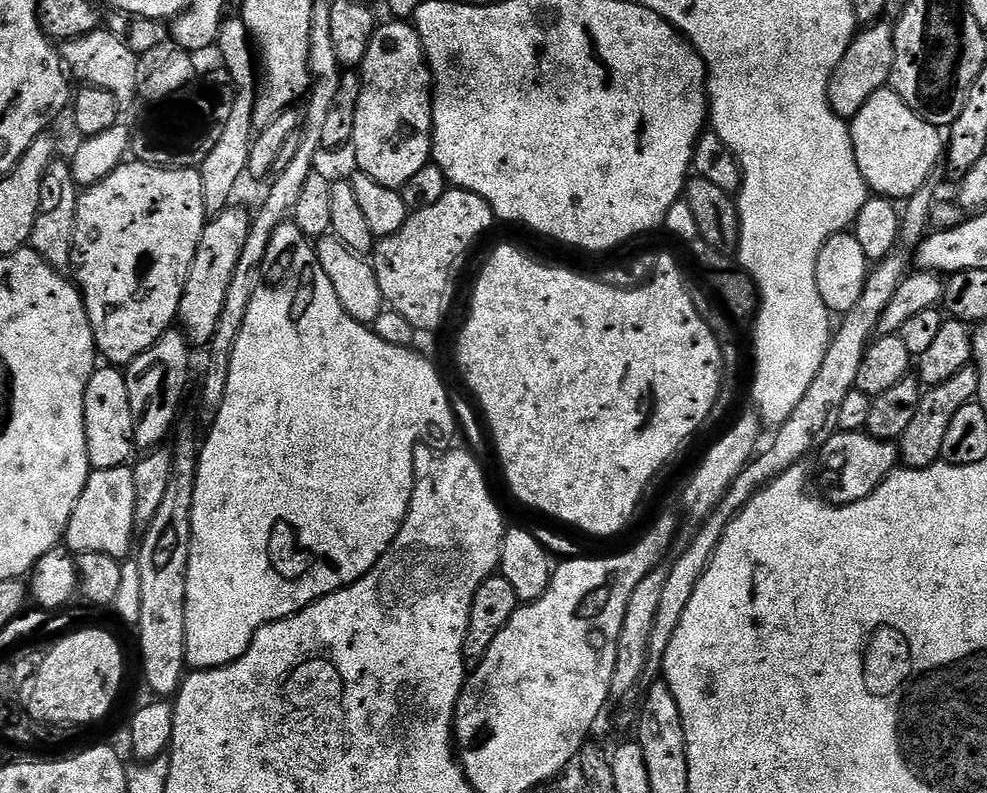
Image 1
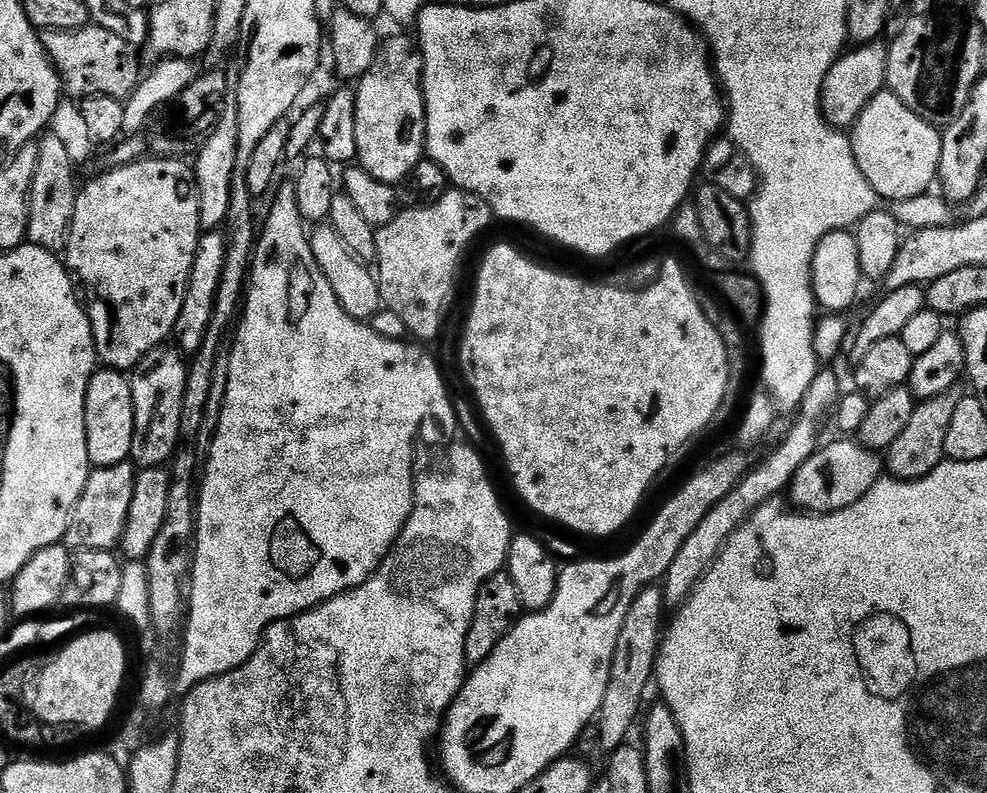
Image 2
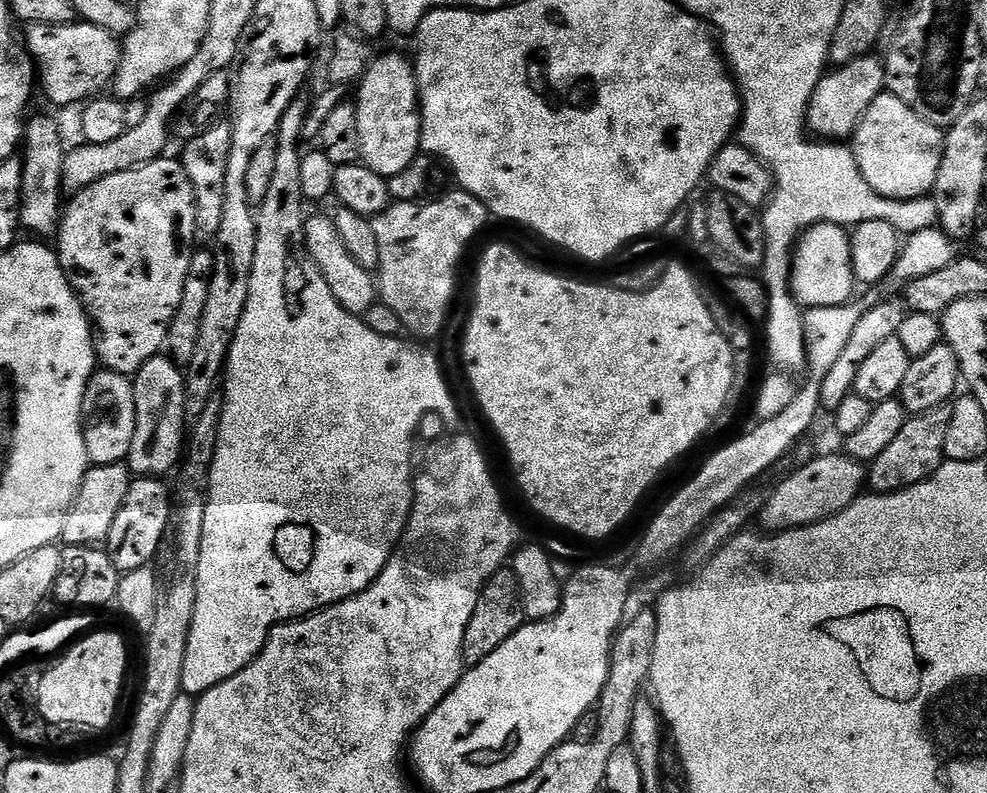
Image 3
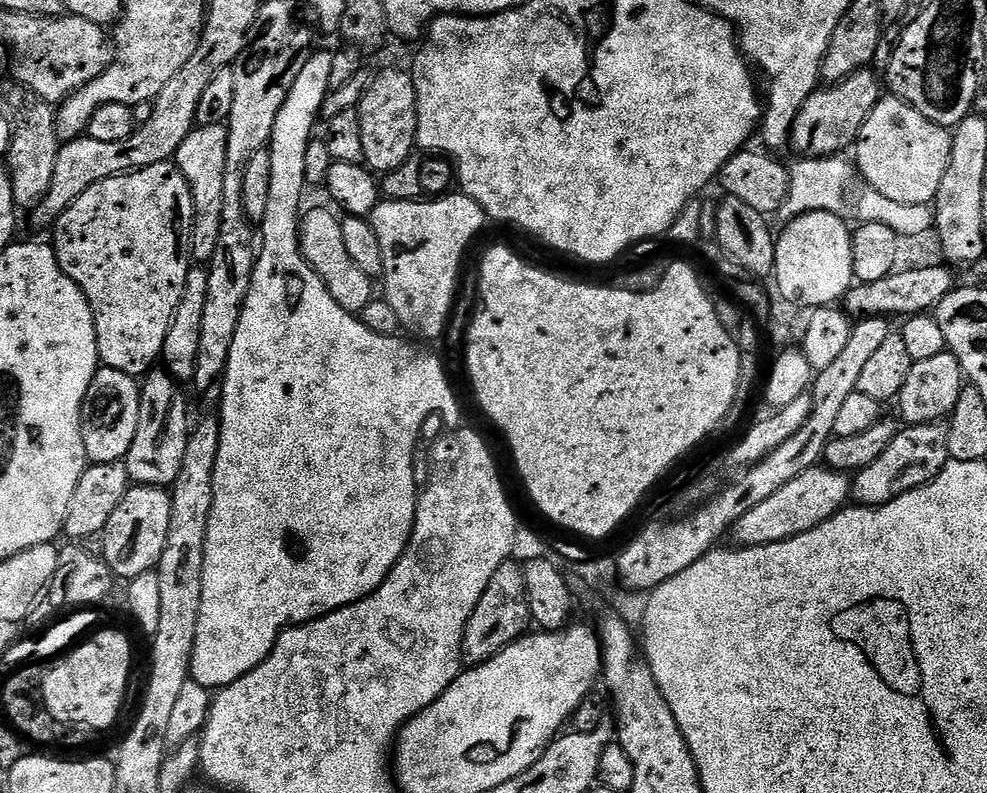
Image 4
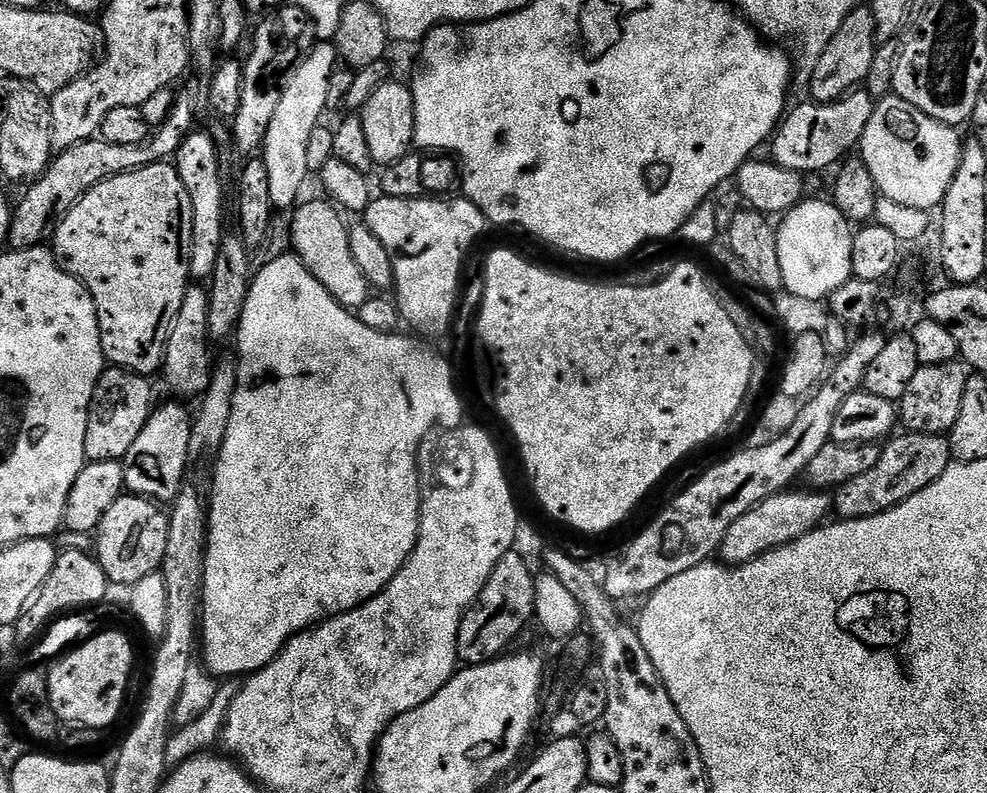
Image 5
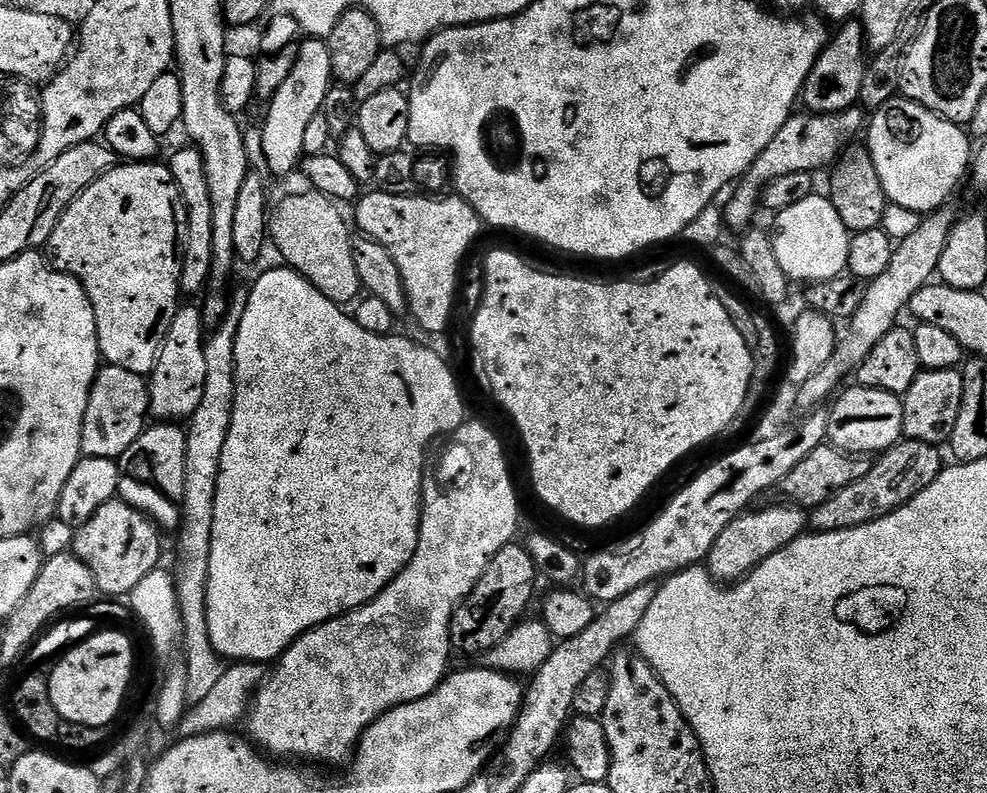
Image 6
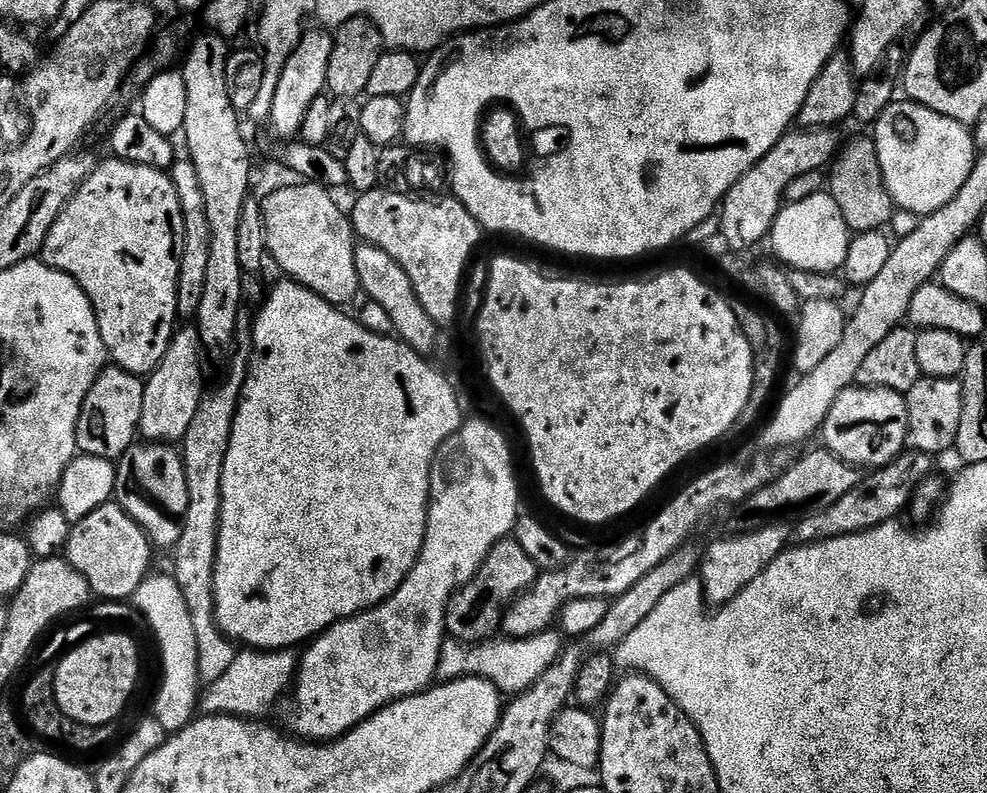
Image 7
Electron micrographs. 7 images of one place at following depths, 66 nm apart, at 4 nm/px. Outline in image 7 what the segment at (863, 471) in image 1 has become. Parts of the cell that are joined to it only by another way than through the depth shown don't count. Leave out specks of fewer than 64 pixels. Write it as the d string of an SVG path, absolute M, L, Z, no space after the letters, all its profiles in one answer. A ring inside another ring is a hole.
M769 522L763 528L756 528L752 532L744 532L740 536L725 535L724 540L716 540L708 549L703 549L702 559L698 569L700 585L704 587L704 598L709 605L723 606L734 599L760 572L774 562L781 552L785 551L790 540L790 528L787 524Z

